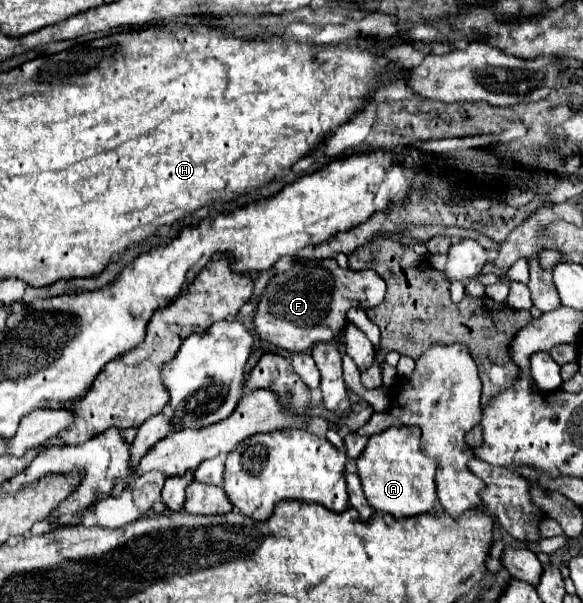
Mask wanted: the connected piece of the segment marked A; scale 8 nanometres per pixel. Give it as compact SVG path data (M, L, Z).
M392 426L370 436L364 452L358 458L358 474L364 494L374 510L388 512L394 518L418 516L434 512L436 504L436 458L424 454L418 426Z

